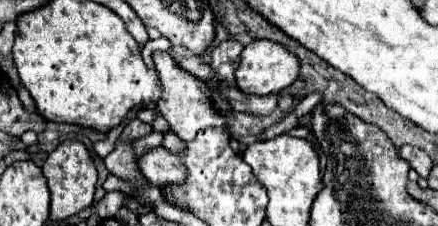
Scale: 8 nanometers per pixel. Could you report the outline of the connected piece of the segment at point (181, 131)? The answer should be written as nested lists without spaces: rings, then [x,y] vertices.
[[[154,51],[152,59],[162,87],[162,95],[158,99],[158,111],[164,115],[170,129],[180,139],[192,141],[200,129],[224,125],[224,117],[212,107],[212,101],[208,97],[208,87],[202,85],[202,81],[198,81],[196,77],[190,77],[190,73],[182,73],[182,69],[174,65],[174,57],[170,57],[168,51]]]

